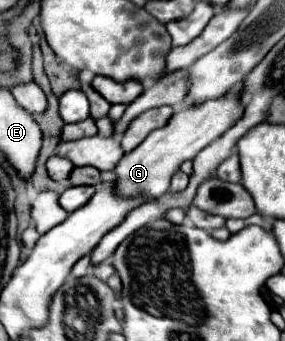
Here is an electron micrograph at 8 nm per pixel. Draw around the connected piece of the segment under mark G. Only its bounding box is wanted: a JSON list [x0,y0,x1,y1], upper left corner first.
[115,91,243,199]

